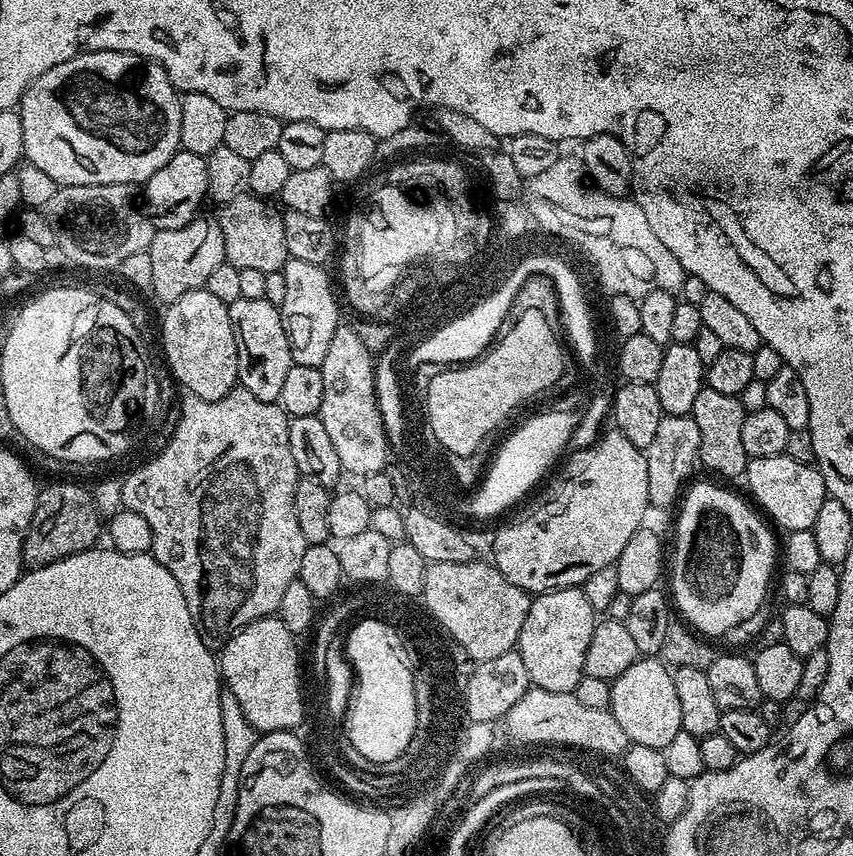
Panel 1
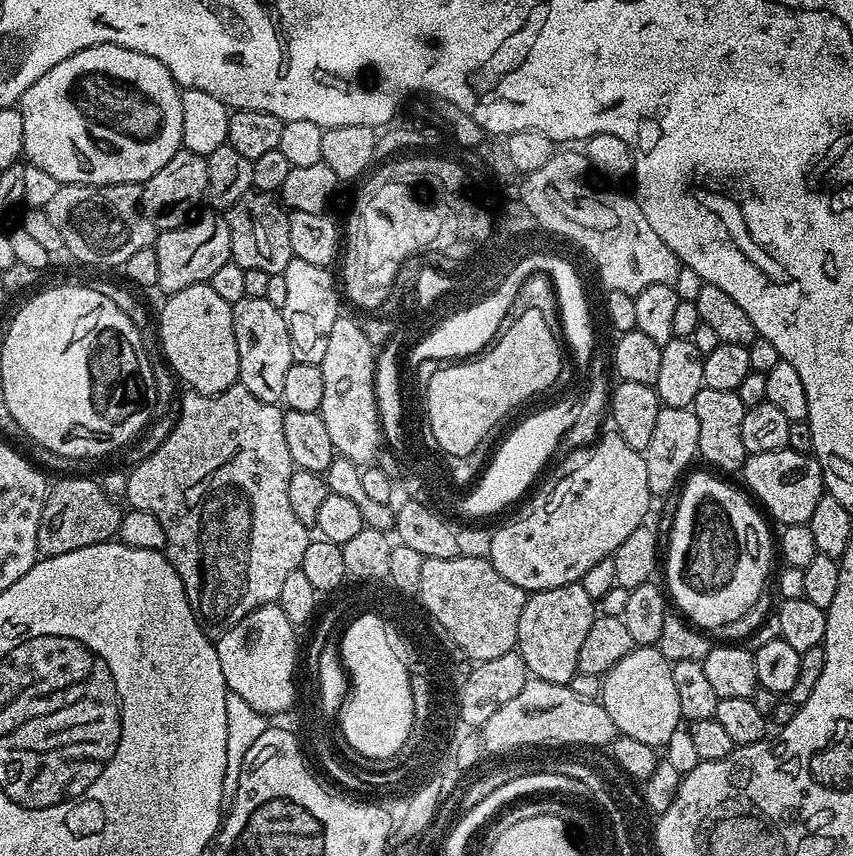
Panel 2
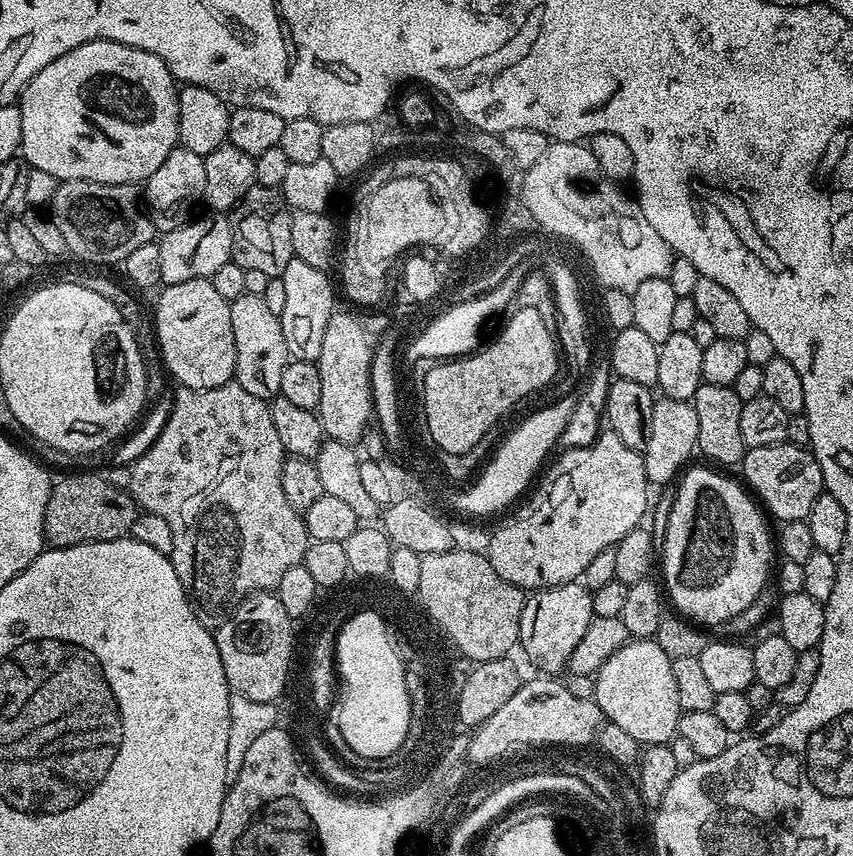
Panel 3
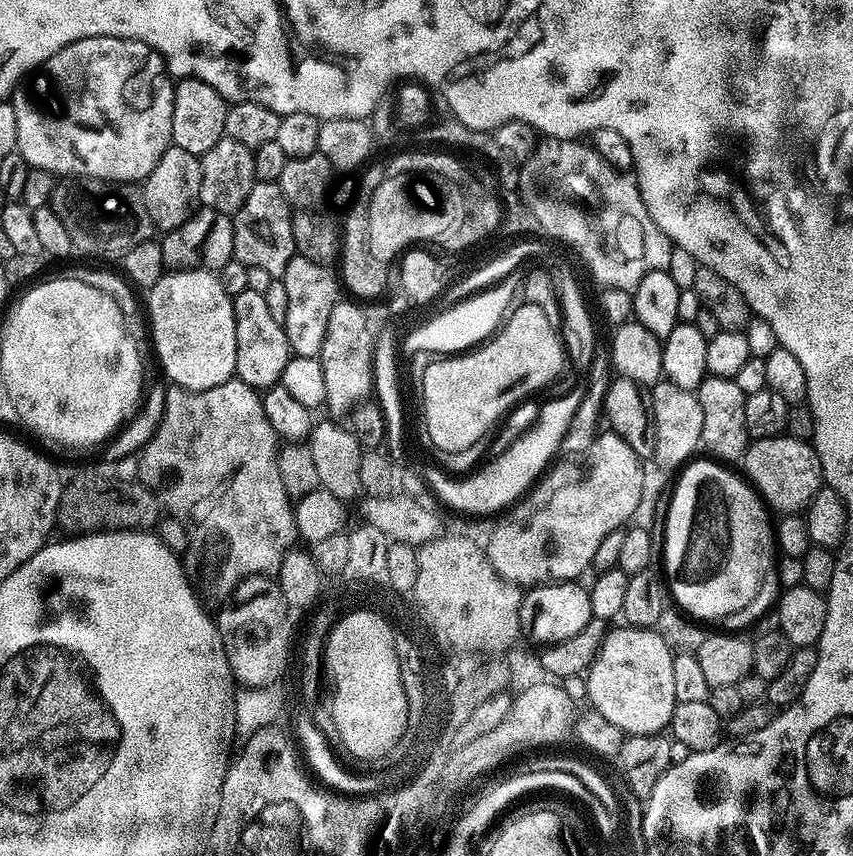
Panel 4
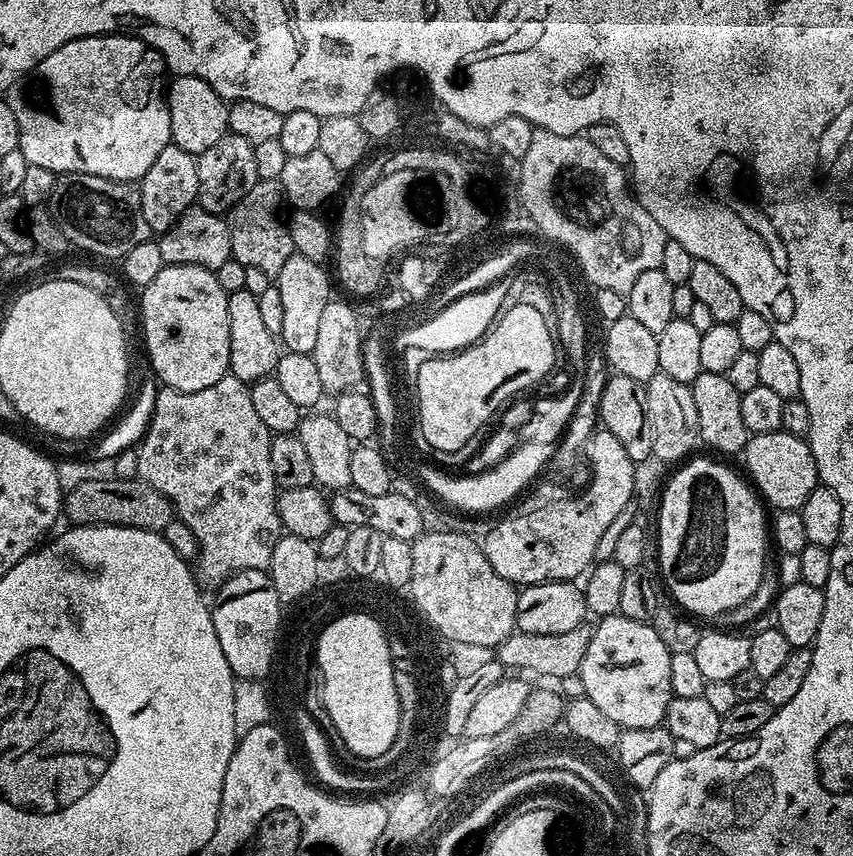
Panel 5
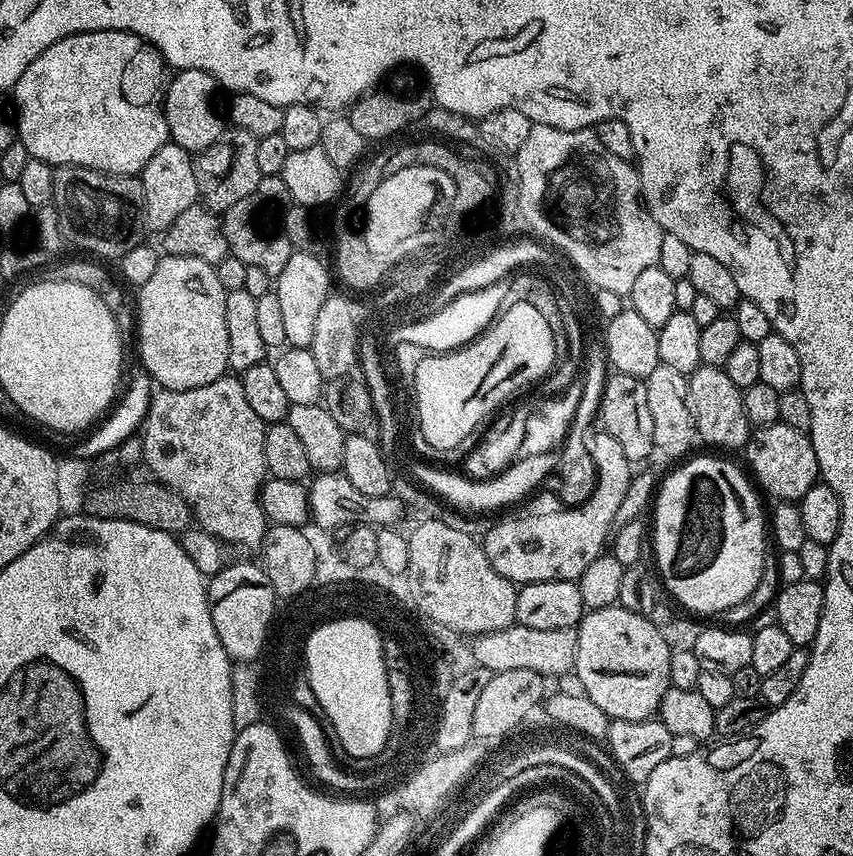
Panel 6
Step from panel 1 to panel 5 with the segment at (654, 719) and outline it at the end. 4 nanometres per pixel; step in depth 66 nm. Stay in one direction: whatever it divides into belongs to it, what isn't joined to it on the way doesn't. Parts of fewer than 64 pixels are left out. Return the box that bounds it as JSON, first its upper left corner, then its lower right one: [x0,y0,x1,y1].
[578,614,673,729]

